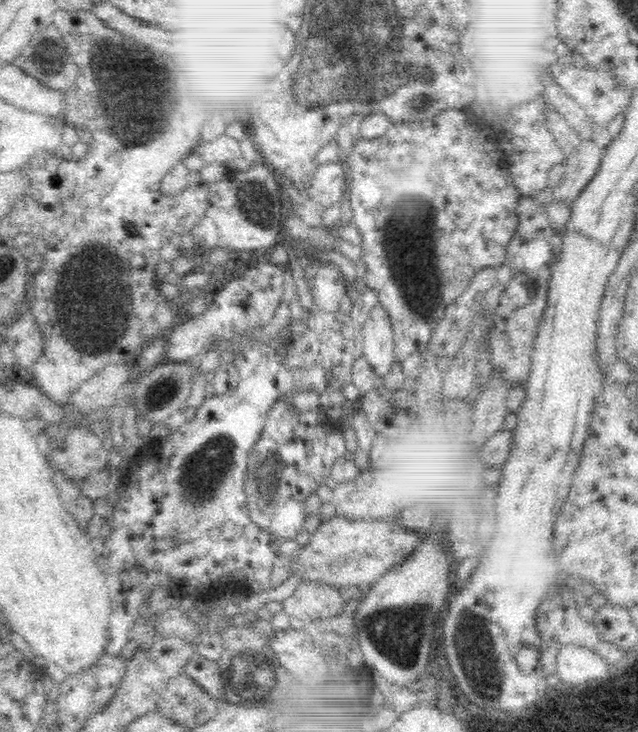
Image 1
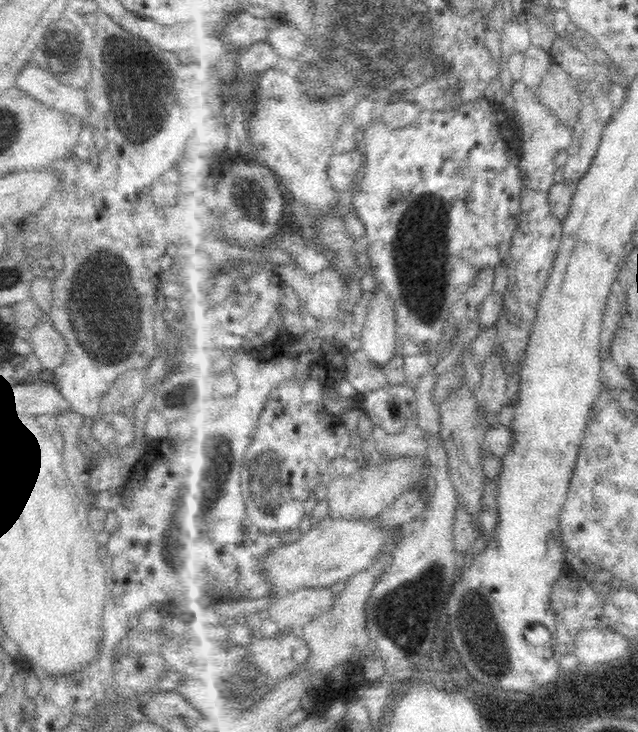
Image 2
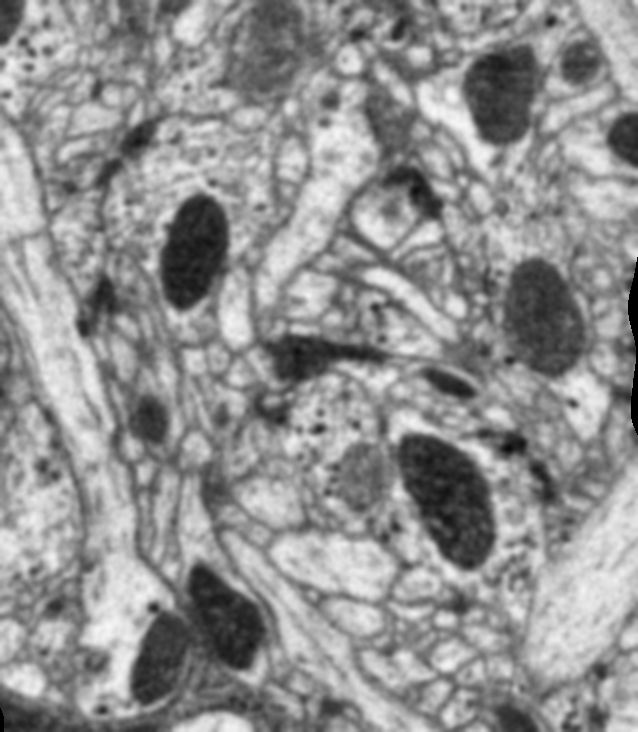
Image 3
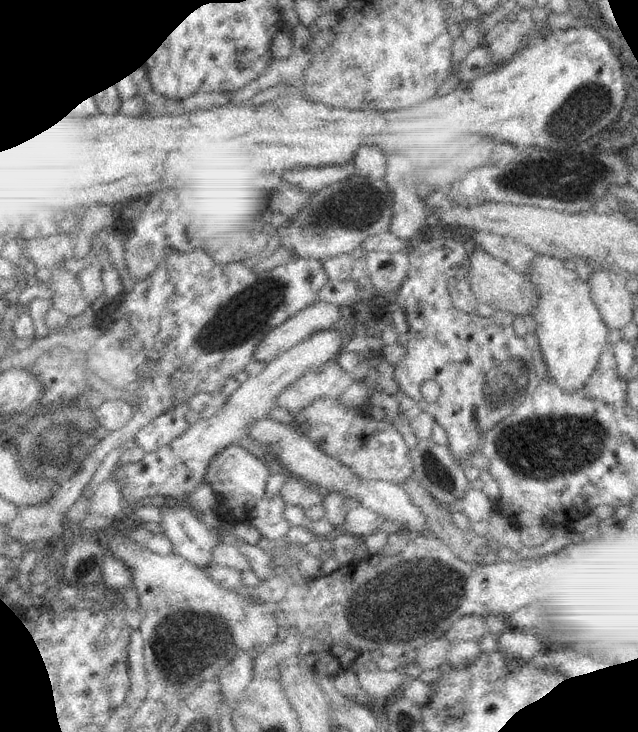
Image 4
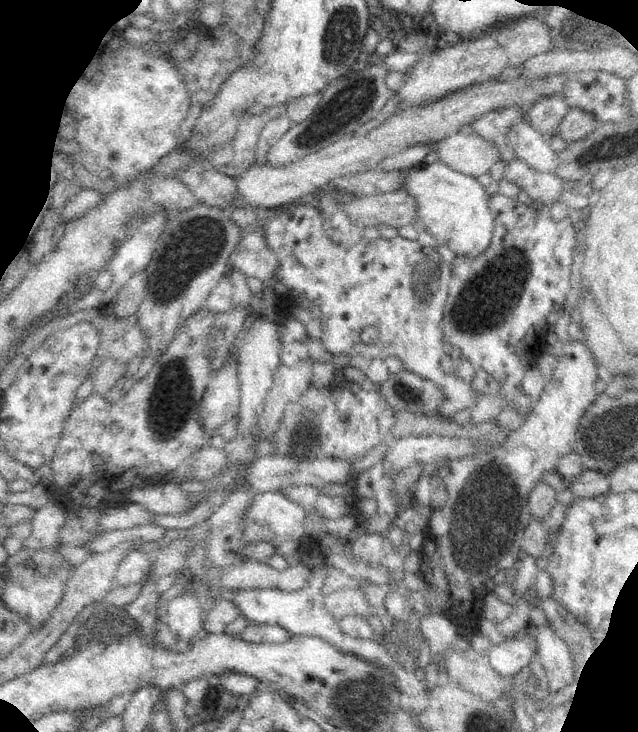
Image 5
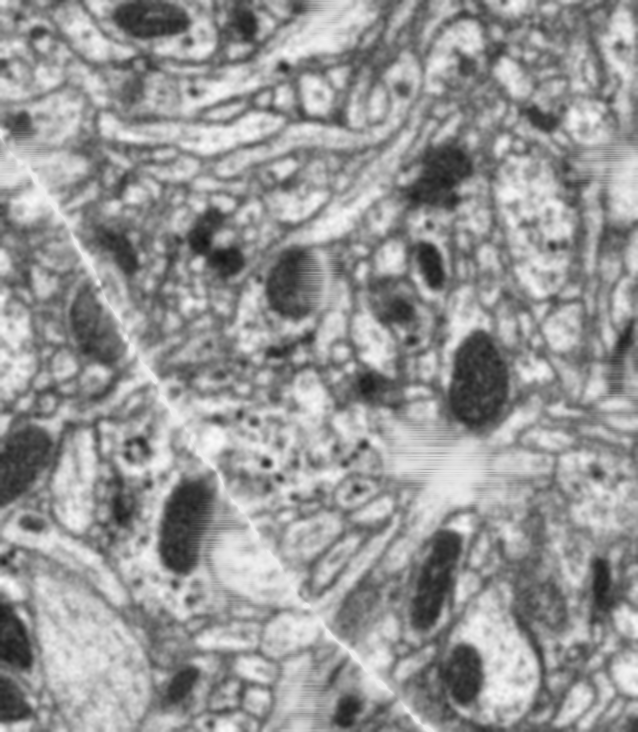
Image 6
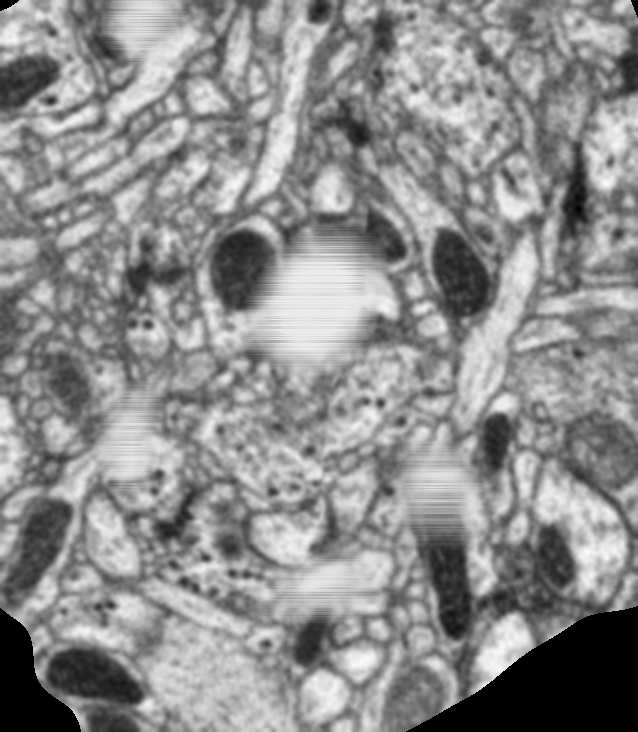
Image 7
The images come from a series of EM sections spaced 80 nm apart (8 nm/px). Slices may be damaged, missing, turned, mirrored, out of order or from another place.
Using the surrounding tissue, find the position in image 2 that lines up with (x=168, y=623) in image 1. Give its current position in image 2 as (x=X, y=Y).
(x=155, y=633)

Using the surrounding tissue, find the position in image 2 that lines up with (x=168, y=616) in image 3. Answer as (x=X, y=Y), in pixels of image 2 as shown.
(x=471, y=600)

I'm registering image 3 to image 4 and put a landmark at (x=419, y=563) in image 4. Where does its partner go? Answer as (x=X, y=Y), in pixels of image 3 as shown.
(x=515, y=344)

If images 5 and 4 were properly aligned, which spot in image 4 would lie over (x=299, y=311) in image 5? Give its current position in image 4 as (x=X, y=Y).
(x=388, y=327)

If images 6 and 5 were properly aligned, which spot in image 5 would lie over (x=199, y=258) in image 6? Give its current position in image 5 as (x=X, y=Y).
(x=371, y=509)

